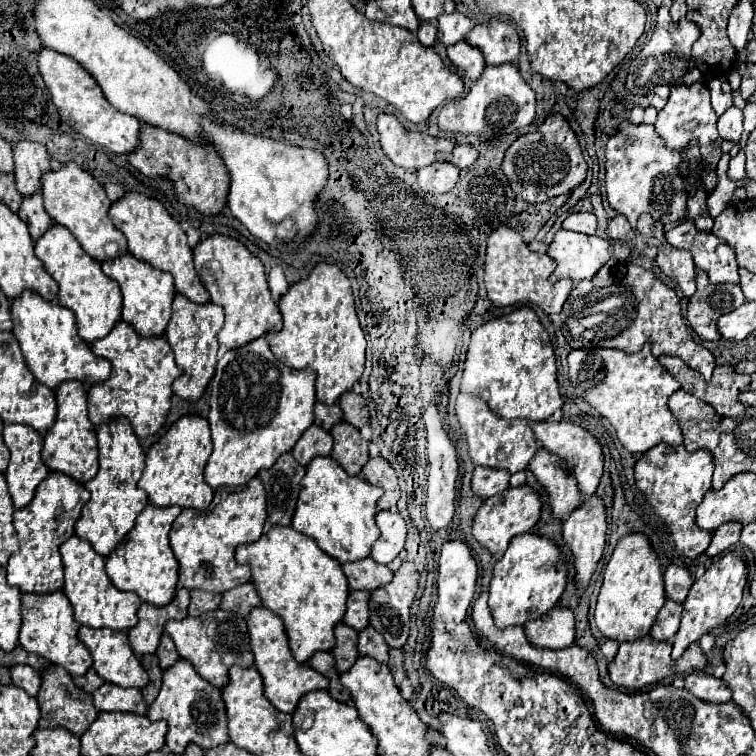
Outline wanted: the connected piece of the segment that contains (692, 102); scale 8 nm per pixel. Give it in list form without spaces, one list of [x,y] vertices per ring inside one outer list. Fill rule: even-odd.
[[[692,83],[692,85],[678,85],[678,87],[670,89],[668,103],[658,113],[658,119],[656,119],[654,125],[656,125],[658,135],[664,139],[664,143],[670,149],[682,149],[682,147],[688,145],[690,139],[698,139],[704,163],[710,169],[716,169],[716,165],[722,157],[722,151],[720,151],[722,139],[718,135],[716,121],[718,121],[718,117],[712,109],[712,105],[710,105],[710,91],[708,91],[706,83]]]

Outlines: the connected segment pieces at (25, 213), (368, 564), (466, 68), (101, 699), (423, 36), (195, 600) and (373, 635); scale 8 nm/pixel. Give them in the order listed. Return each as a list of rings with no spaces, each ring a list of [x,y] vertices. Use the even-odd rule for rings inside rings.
[[[34,193],[34,195],[26,197],[26,199],[22,201],[22,207],[20,207],[18,215],[20,215],[20,219],[28,225],[32,241],[38,241],[38,239],[54,225],[54,221],[50,219],[50,215],[48,215],[46,209],[44,209],[42,193]]]
[[[366,557],[362,561],[354,563],[344,563],[342,565],[350,589],[364,589],[364,591],[374,591],[386,583],[392,581],[394,573],[386,567],[376,563],[372,557]]]
[[[458,41],[458,45],[450,45],[448,47],[448,59],[456,65],[456,69],[468,81],[476,81],[482,75],[482,69],[486,67],[486,61],[482,57],[482,51],[474,49],[466,41]]]
[[[104,683],[94,691],[92,697],[98,711],[128,711],[136,715],[146,713],[146,703],[140,689],[124,689],[112,683]]]
[[[422,21],[420,27],[418,27],[418,31],[416,31],[416,35],[418,35],[418,39],[420,39],[422,45],[432,47],[434,41],[436,41],[436,27],[434,27],[434,23],[430,23],[430,21]]]
[[[190,591],[190,607],[188,607],[188,615],[190,617],[198,617],[202,615],[204,611],[212,611],[212,609],[218,609],[222,601],[222,595],[220,593],[206,593],[206,591]]]
[[[366,627],[364,631],[358,633],[358,651],[360,655],[368,655],[380,663],[388,663],[390,647],[374,627]]]

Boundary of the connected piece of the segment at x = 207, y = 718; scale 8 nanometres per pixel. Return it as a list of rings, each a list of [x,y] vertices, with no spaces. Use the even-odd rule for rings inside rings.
[[[180,659],[174,667],[164,671],[162,689],[156,701],[148,709],[150,721],[168,721],[168,735],[166,735],[166,747],[170,753],[182,755],[190,743],[202,747],[202,749],[214,749],[222,743],[228,743],[228,725],[224,715],[224,701],[222,691],[214,685],[210,685],[200,673],[190,665],[190,661]]]

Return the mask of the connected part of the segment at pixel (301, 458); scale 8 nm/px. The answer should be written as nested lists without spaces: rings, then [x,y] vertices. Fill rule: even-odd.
[[[312,425],[306,429],[302,439],[294,445],[292,455],[302,467],[306,467],[314,457],[328,457],[330,451],[332,451],[330,433],[320,429],[318,425]]]

